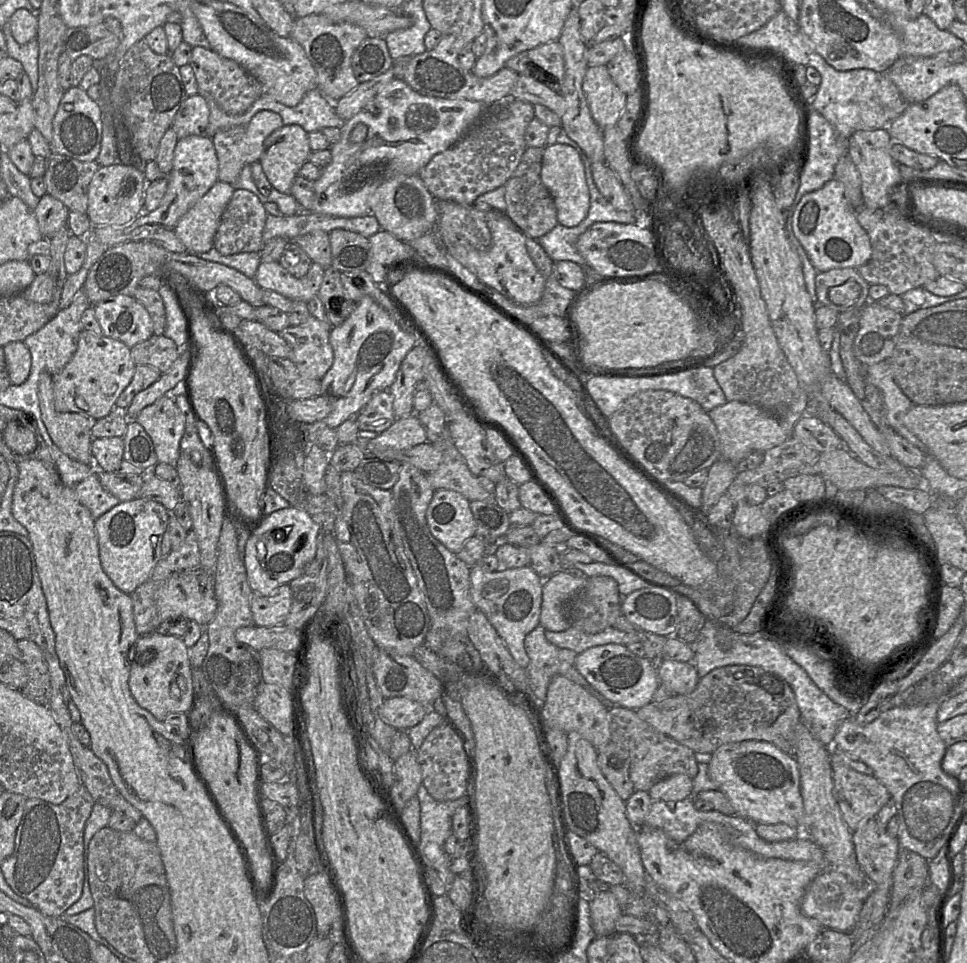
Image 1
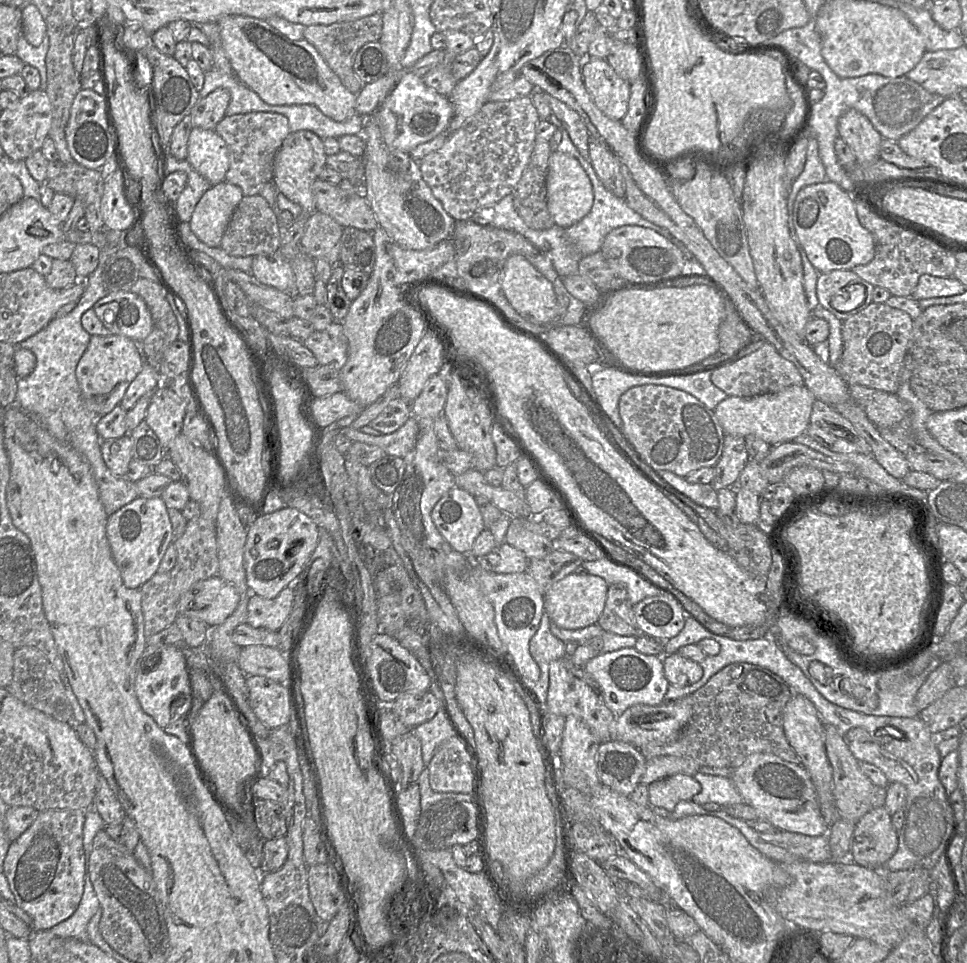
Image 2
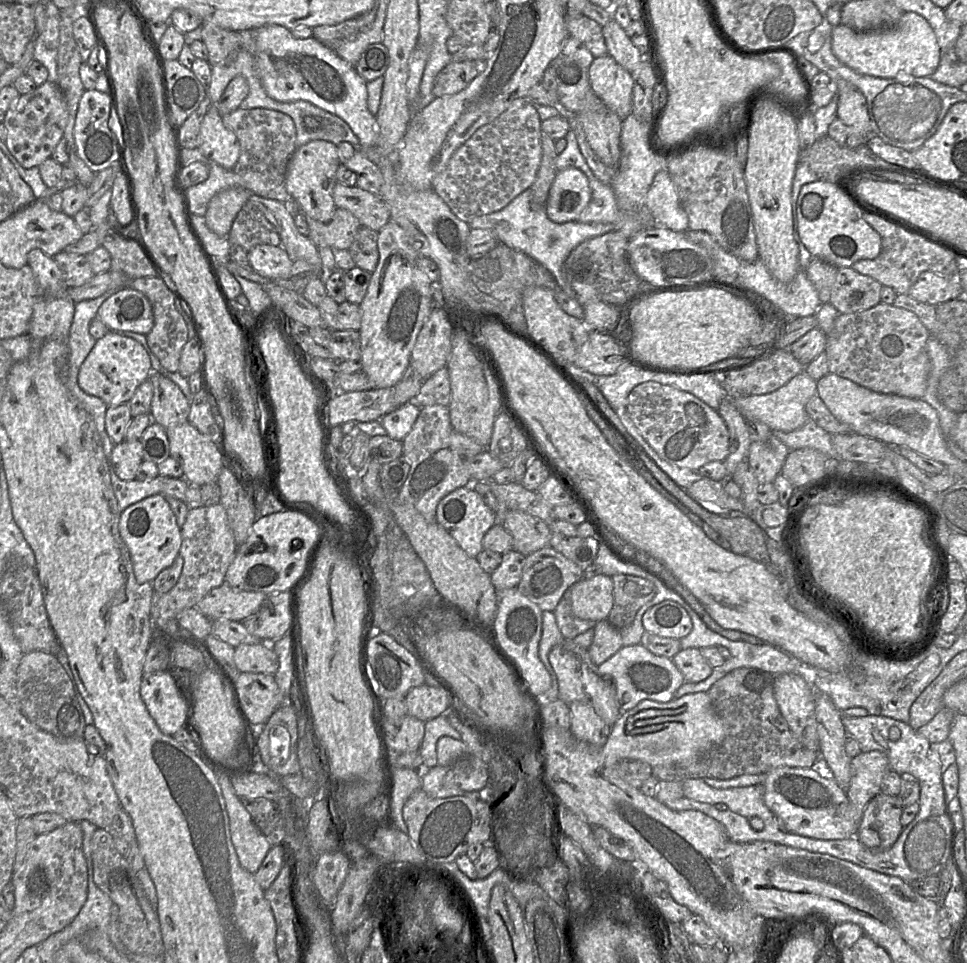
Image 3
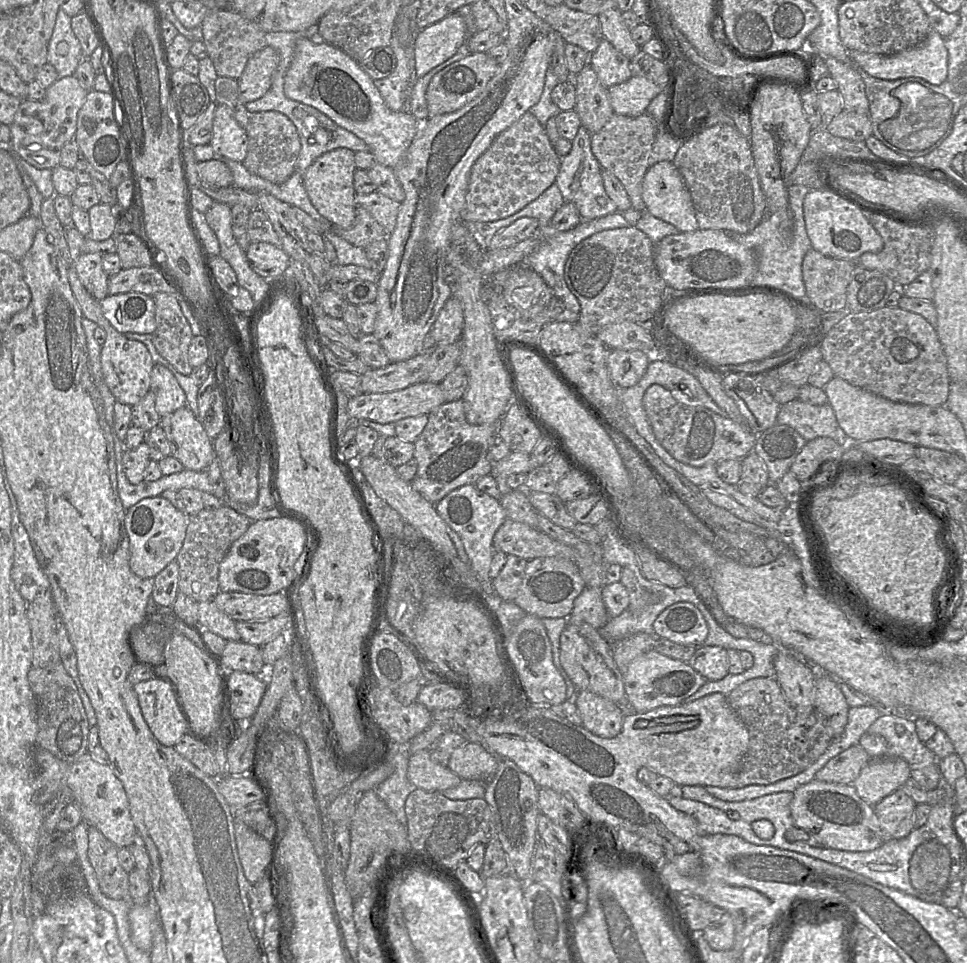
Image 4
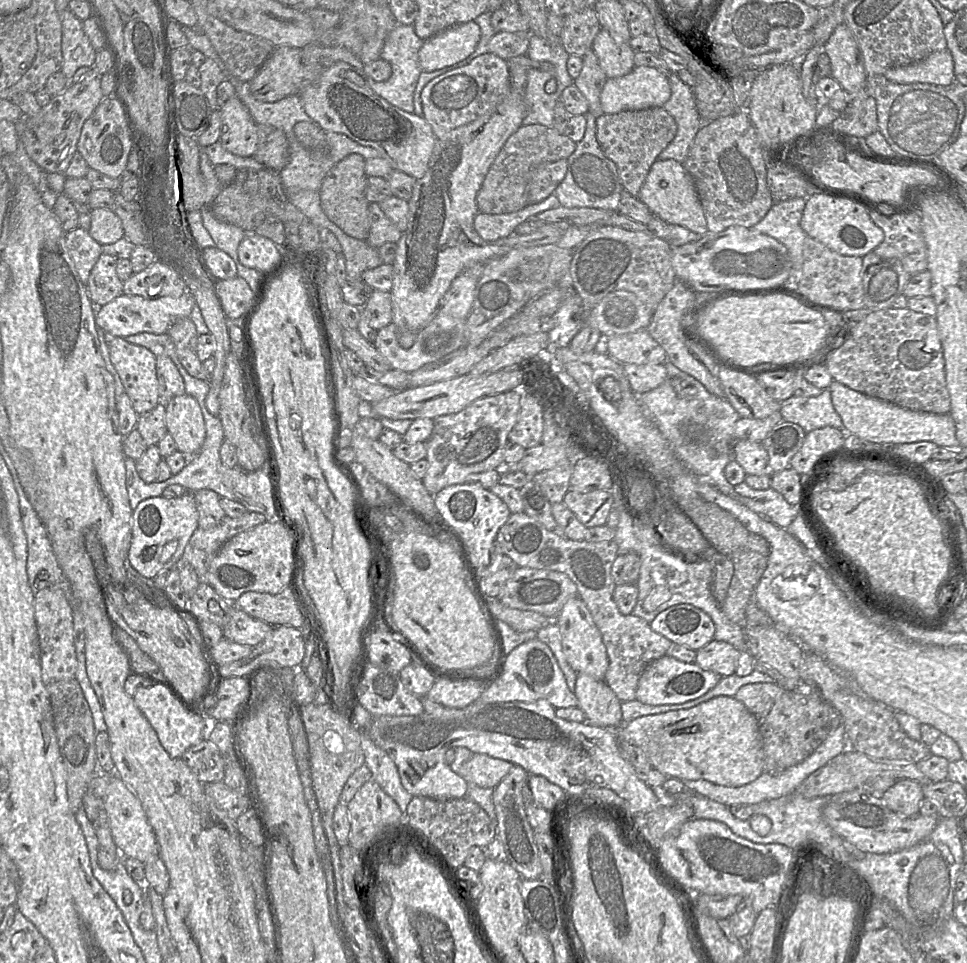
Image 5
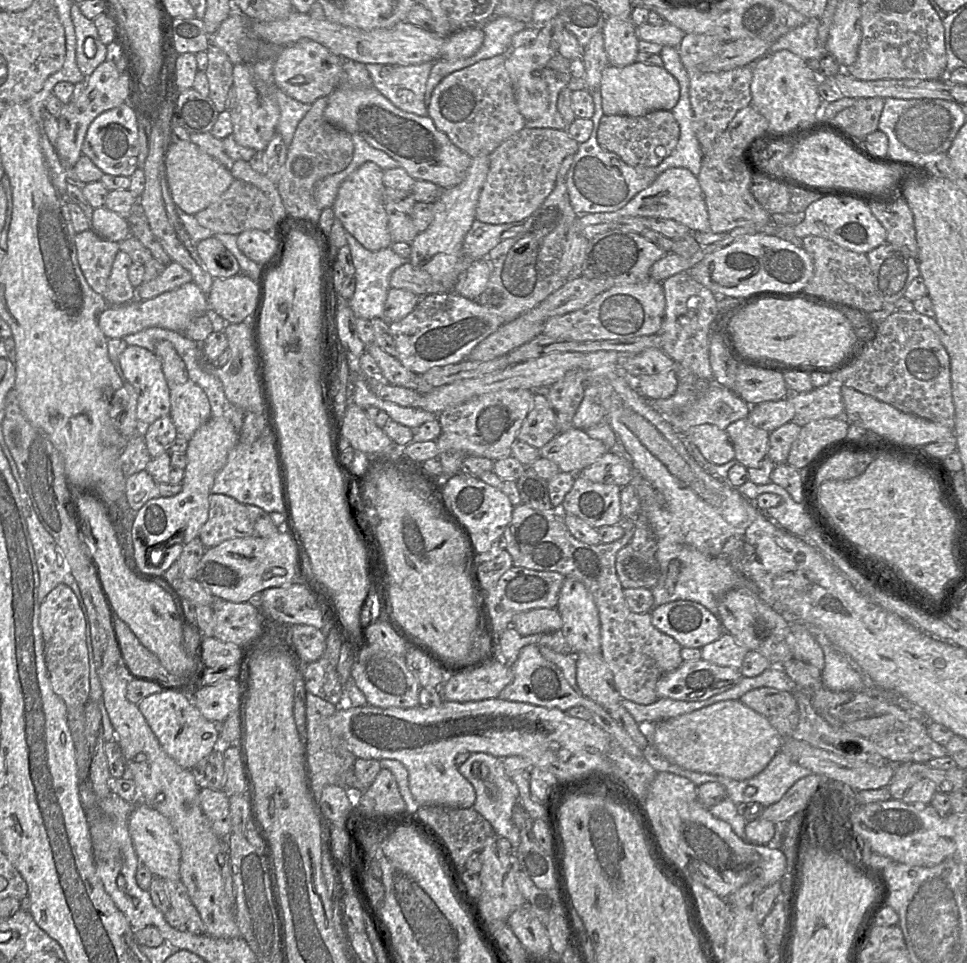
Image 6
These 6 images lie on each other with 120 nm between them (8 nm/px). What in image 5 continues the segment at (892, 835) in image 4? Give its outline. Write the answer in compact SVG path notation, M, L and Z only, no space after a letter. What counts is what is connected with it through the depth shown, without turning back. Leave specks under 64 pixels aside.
M911 779L898 780L881 795L884 804L903 817L919 814L924 798L922 784Z

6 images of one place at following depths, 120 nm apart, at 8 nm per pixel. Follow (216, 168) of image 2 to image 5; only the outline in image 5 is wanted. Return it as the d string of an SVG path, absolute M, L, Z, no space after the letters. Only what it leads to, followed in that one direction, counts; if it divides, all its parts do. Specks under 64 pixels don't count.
M237 95L220 107L222 128L219 142L232 154L249 157L258 145L258 125Z

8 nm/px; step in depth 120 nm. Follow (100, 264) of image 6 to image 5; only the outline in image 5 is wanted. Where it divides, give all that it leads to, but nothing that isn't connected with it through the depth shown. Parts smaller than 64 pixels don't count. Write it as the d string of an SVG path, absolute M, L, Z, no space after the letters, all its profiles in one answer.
M81 227L66 232L65 244L74 262L77 273L86 286L91 270L103 253L102 245Z

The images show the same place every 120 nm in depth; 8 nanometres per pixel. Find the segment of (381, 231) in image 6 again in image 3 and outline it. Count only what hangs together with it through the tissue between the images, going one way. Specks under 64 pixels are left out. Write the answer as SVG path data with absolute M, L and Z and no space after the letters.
M313 140L296 148L286 173L285 188L306 217L319 222L329 222L337 207L333 189L337 183L336 171L341 160L337 145L325 140Z

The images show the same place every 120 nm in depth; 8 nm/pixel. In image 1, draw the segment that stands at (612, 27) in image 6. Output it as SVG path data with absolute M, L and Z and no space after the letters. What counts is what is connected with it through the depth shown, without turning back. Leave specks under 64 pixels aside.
M589 66L582 89L595 123L601 129L616 126L625 108L627 95L615 84L607 66Z

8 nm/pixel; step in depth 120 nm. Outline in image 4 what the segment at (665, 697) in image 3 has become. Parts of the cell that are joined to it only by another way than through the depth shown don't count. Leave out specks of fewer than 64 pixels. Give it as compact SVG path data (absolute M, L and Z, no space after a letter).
M654 649L636 657L623 674L627 701L636 713L646 713L661 706L677 706L706 682L707 679L687 662L669 658Z

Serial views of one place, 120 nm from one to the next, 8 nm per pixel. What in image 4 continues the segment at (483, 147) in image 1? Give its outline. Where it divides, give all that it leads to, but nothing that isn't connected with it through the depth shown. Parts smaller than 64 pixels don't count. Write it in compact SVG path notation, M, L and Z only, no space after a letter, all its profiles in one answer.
M525 112L509 128L501 132L489 148L477 159L471 168L466 205L462 212L462 222L490 222L513 215L537 199L555 181L560 169L561 158L551 145L544 126L530 112Z

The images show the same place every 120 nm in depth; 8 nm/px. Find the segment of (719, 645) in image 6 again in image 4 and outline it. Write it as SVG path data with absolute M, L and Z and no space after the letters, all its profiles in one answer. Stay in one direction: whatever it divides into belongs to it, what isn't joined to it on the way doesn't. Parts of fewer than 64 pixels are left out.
M700 646L687 662L707 681L723 679L728 672L727 649L720 646Z

